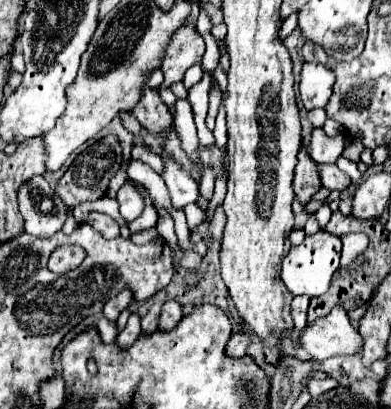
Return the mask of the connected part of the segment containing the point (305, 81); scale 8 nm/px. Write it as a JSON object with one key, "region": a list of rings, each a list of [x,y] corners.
{"region":[[[304,63],[300,71],[300,83],[298,83],[298,95],[306,111],[316,107],[326,107],[332,85],[334,85],[334,71],[330,71],[326,65],[320,63]]]}

